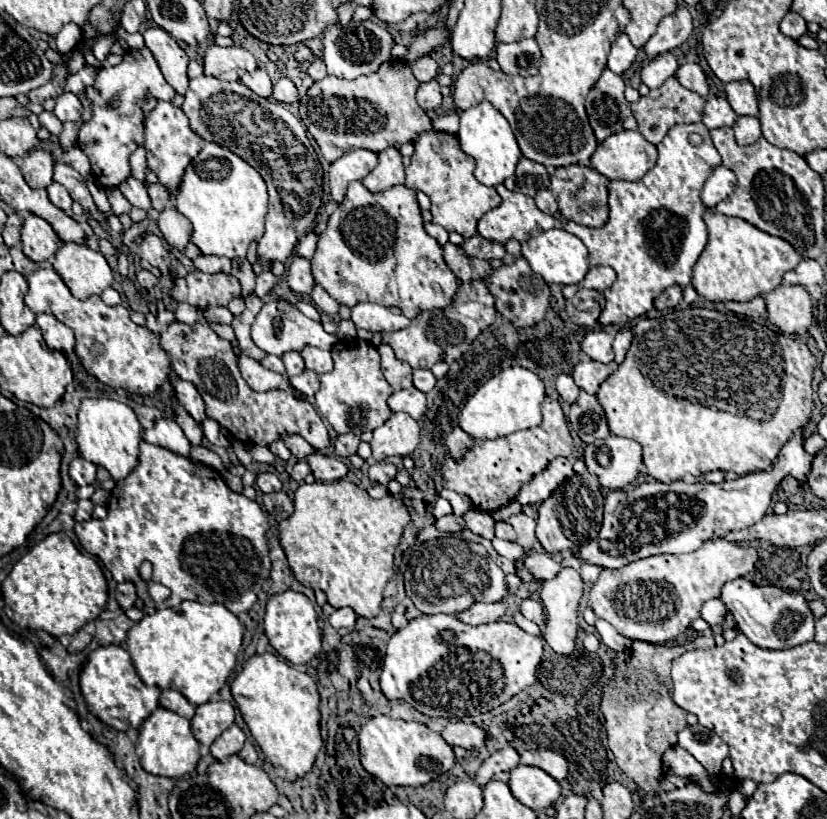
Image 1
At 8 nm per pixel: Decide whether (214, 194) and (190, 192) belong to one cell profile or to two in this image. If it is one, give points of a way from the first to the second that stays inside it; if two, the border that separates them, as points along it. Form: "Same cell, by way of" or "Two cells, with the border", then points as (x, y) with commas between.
Same cell, by way of (202, 188)

